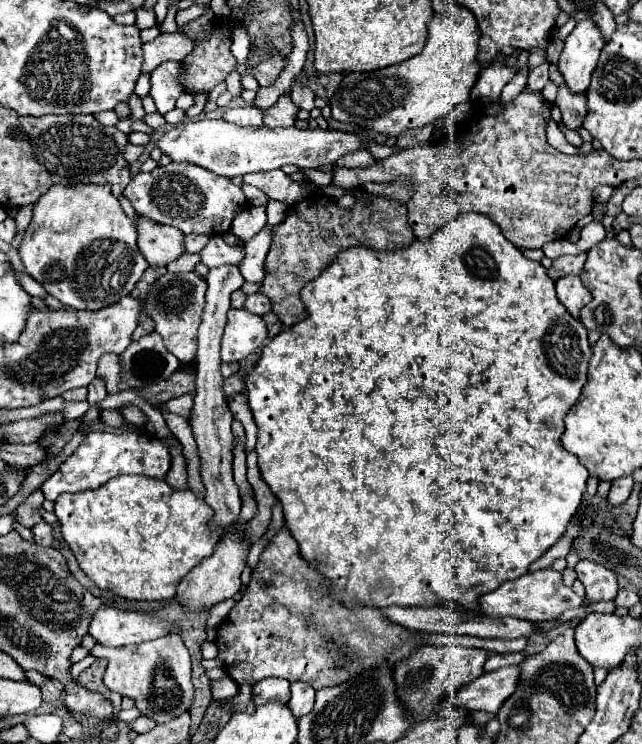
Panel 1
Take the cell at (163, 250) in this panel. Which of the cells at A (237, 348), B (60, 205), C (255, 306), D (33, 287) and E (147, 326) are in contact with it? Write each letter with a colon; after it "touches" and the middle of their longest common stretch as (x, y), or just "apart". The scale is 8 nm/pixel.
A: apart
B: touches (138, 247)
C: apart
D: apart
E: apart

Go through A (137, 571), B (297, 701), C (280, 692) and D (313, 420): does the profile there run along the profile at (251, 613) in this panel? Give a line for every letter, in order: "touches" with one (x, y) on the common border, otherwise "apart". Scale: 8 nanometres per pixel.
A: apart
B: touches (305, 683)
C: touches (264, 679)
D: touches (323, 576)

